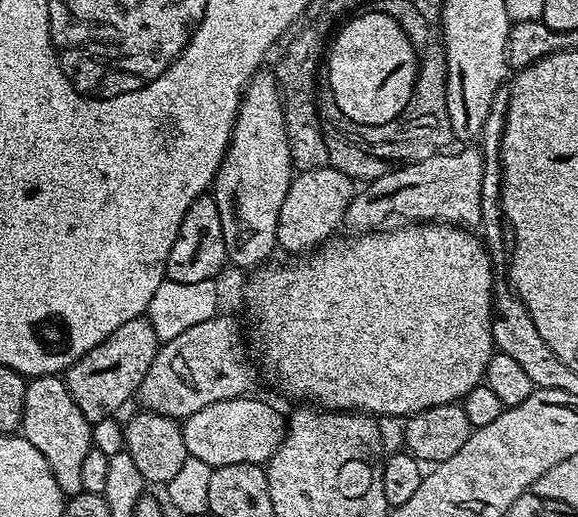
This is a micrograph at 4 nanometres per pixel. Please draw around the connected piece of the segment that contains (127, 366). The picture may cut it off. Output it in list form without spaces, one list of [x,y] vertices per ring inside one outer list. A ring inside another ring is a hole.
[[[142,316],[127,320],[127,324],[115,328],[115,332],[111,332],[111,336],[103,340],[103,344],[96,345],[69,366],[65,372],[66,386],[75,404],[79,405],[91,424],[116,415],[117,410],[136,395],[159,346],[155,328],[148,317]]]

